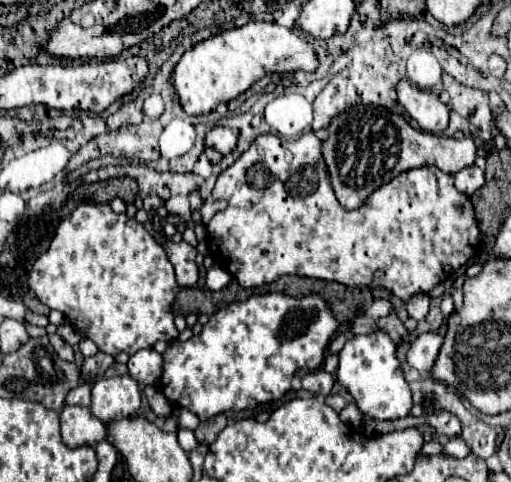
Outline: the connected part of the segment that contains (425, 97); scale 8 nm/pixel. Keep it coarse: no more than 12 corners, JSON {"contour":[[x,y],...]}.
{"contour":[[399,80],[397,102],[427,132],[441,134],[449,108],[437,94]]}

